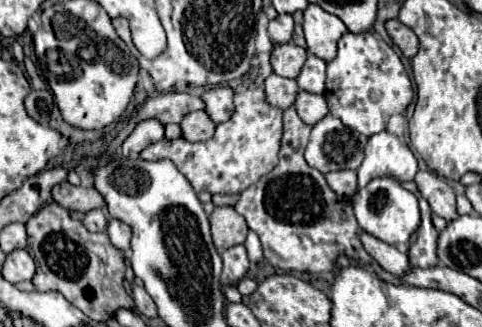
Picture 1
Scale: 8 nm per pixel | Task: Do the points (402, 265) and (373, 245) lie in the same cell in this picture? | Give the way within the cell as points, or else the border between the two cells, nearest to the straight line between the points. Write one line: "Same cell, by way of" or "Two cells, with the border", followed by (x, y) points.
Same cell, by way of (389, 256)

